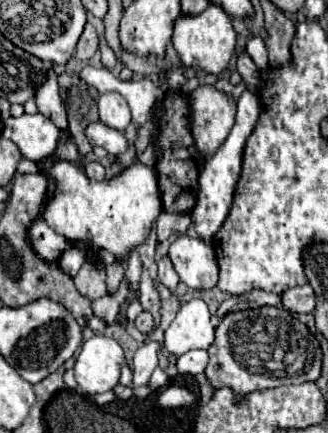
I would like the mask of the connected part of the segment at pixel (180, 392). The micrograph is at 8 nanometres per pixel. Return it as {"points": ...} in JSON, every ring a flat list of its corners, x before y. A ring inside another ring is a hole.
{"points":[[169,385,159,393,159,405,165,409,175,409,175,407,187,407,195,401,195,395,187,391,185,387,179,385]]}

